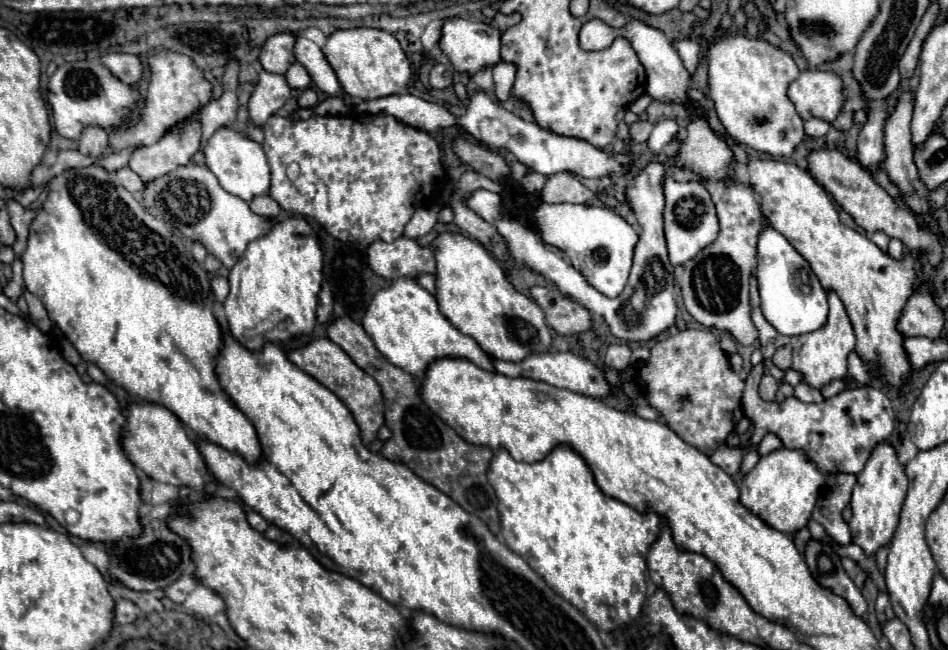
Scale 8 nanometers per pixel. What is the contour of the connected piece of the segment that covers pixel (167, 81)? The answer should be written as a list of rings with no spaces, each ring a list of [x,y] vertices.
[[[154,50],[148,54],[148,66],[150,66],[150,86],[144,98],[142,118],[136,124],[128,126],[126,130],[110,132],[110,146],[114,148],[114,152],[120,152],[122,148],[134,144],[148,146],[158,142],[172,126],[184,122],[212,98],[210,82],[204,80],[202,70],[196,68],[188,56],[168,50]]]

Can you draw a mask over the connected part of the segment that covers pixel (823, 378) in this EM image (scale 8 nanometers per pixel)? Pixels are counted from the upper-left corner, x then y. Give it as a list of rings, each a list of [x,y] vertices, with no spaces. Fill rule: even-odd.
[[[828,292],[828,304],[830,304],[830,314],[828,314],[828,324],[824,328],[816,330],[816,332],[802,334],[802,336],[794,336],[790,340],[794,346],[792,368],[796,372],[800,372],[802,380],[812,388],[822,388],[836,378],[844,380],[848,376],[848,356],[856,344],[852,322],[848,318],[840,298],[834,292]]]

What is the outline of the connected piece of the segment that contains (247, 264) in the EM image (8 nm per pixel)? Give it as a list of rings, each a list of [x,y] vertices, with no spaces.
[[[304,218],[276,222],[270,234],[250,242],[244,256],[230,270],[228,280],[230,294],[224,302],[224,310],[230,334],[248,350],[262,350],[266,342],[282,344],[300,334],[312,334],[322,284],[322,250],[314,230]]]

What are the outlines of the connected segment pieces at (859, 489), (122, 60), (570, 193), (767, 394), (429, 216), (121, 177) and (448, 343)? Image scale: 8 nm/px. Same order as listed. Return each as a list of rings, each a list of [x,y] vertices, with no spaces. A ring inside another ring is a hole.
[[[878,444],[872,450],[872,456],[866,462],[864,472],[858,474],[854,492],[852,492],[852,520],[850,520],[850,530],[852,530],[852,542],[864,548],[866,554],[874,554],[880,546],[892,540],[892,534],[898,526],[898,516],[902,502],[906,498],[908,490],[908,478],[904,472],[904,466],[898,460],[898,454],[892,444]]]
[[[106,54],[100,58],[100,62],[126,84],[138,84],[146,78],[146,66],[134,54]]]
[[[558,172],[556,176],[548,178],[540,198],[544,202],[590,202],[594,198],[592,190],[584,188],[570,172]]]
[[[766,374],[760,382],[760,398],[762,400],[776,400],[776,392],[778,392],[776,380],[770,374]]]
[[[418,208],[412,216],[412,220],[406,224],[406,230],[404,230],[404,236],[408,238],[420,238],[424,234],[428,234],[434,224],[438,220],[438,212],[436,210],[430,210],[430,208]]]
[[[128,166],[118,170],[118,184],[122,184],[132,194],[138,194],[140,188],[144,188],[144,182],[140,180],[140,176],[136,176],[136,172],[132,172]]]
[[[398,278],[388,288],[376,292],[362,318],[362,326],[388,362],[418,380],[422,380],[428,366],[440,358],[464,358],[488,372],[496,372],[492,368],[492,358],[476,344],[476,340],[454,328],[440,312],[438,300],[410,278]]]

